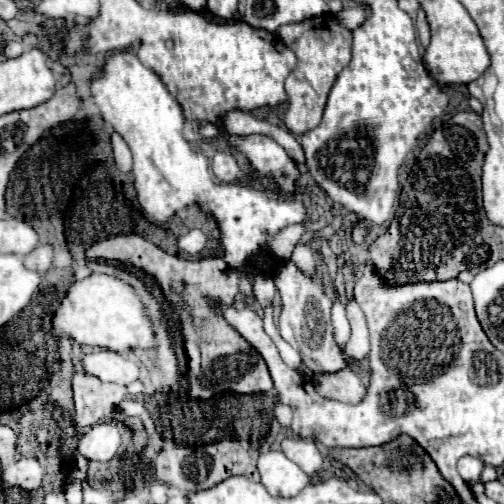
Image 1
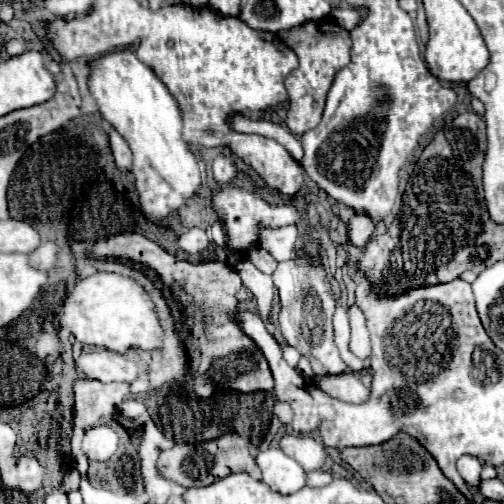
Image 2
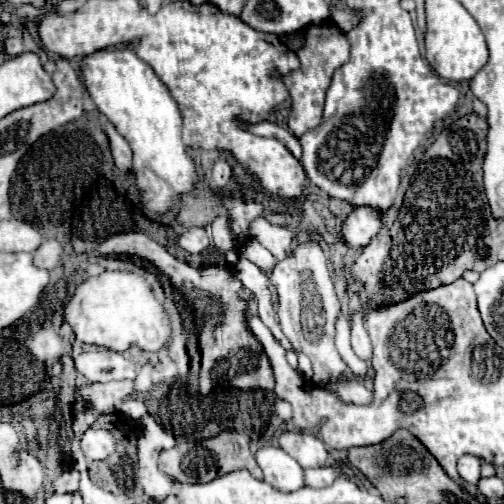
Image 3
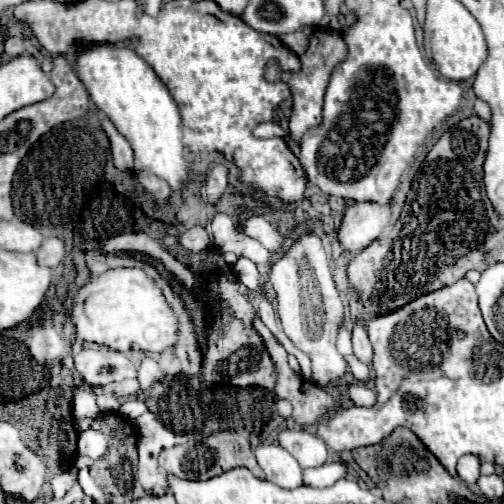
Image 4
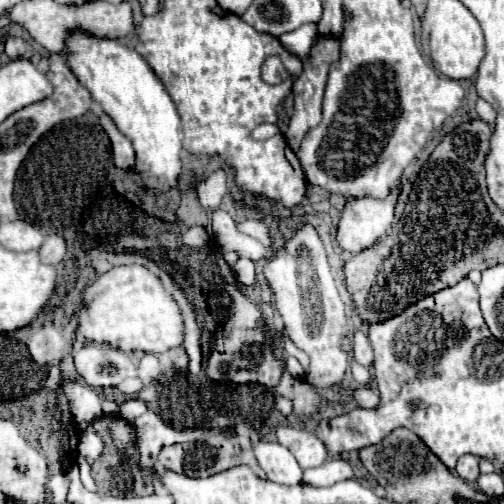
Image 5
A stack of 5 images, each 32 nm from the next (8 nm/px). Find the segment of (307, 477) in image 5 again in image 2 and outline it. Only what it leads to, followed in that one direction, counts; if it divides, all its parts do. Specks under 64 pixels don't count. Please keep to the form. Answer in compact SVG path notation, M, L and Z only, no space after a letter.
M316 470L316 472L308 472L308 486L324 486L332 480L330 472L324 470Z

